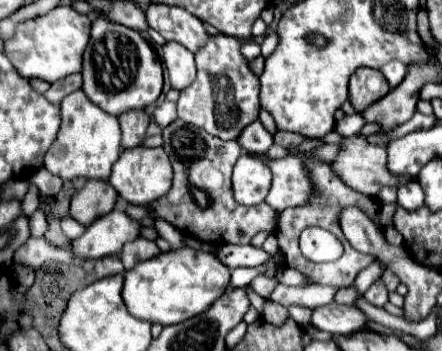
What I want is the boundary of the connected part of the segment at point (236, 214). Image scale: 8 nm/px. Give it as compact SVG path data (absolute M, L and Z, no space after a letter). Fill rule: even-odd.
M176 119L168 127L164 127L162 137L164 151L168 153L174 169L174 181L168 195L150 205L156 215L172 223L182 235L196 237L212 245L248 245L248 241L258 231L276 231L278 221L272 207L268 207L266 203L260 203L258 207L242 207L232 201L230 175L236 159L240 157L238 141L222 141L220 137L206 133L196 125L188 125L182 119Z

